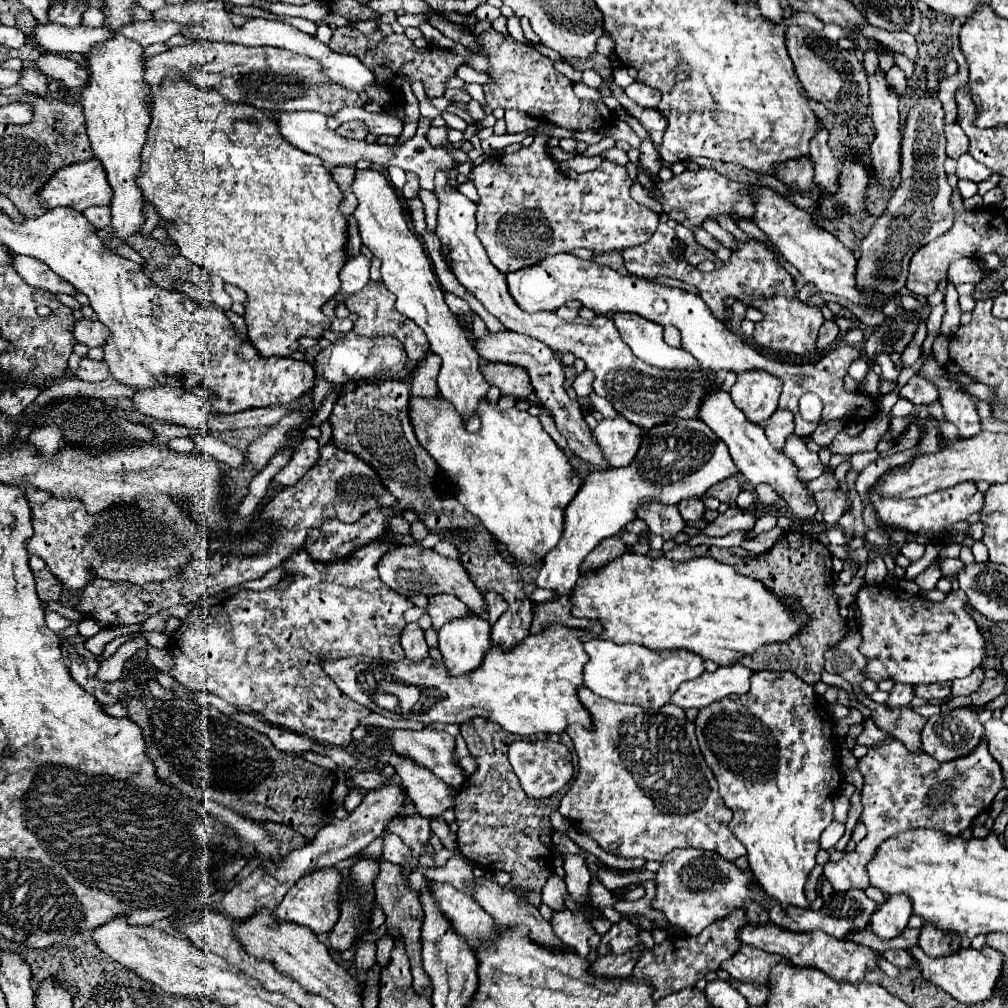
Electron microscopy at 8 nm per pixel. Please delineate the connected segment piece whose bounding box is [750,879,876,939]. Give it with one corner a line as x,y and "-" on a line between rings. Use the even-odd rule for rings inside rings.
752,879
750,881
750,887
754,889
754,901
760,903
768,915
770,915
770,921
784,927
784,929
790,929
790,931
824,931
836,939
846,939
850,935
850,931
854,929
864,929
868,927
868,921
876,909
876,903
866,897
866,893
862,889
848,889
844,893
832,893
832,897
818,909
818,911
812,911
812,909
800,909
800,907
792,907
792,909
782,909
776,901
772,901
760,887
758,887
758,881

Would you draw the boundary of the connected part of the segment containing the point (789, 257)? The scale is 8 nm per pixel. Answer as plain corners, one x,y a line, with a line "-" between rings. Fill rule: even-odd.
752,185
752,191
756,191
756,213
754,223
768,235
768,239
780,249
784,259
794,265
800,271
800,277
794,279
796,293
806,285
814,283
822,293
838,295
846,301
860,303
864,297
860,297
860,291
856,289
856,257
850,249
846,249
832,233
818,227
810,213
804,209
798,209
788,199
778,195
776,191
768,187
756,187

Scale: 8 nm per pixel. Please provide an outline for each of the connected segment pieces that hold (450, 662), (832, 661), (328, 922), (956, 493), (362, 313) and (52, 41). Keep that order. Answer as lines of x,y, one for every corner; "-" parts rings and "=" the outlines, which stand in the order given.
472,613
448,621
448,625
438,631
438,647
452,675
470,673
482,663
490,647
490,623
=
848,629
846,637
824,653
824,659
826,659
824,669
828,673
836,673
836,675
844,677
846,681
850,681
857,696
863,693
861,689
861,683
864,681
862,669
866,667
866,657
862,657
862,653
858,653
860,643
862,643
860,633
854,629
=
334,867
322,869
322,871
316,871
316,873
310,873
310,875
302,877
292,887
292,891
286,893
286,897
282,899
282,903
276,907
276,911
274,911
276,921
278,923
290,921
290,923
304,925
304,927
308,927
316,935
328,933
336,925
338,915
340,915
338,895
336,895
336,891
340,889
340,881
342,881
342,873
338,869
334,869
=
970,481
956,485
952,489
936,491
930,495
906,499
906,501
890,501
886,497
870,497
870,499
878,513
878,519
886,527
900,527
910,533
928,533
928,535
936,535
938,539
948,539
948,533
944,529
948,529
958,521
964,521
966,517
970,517
972,513
978,513
984,507
984,495
=
370,281
362,291
354,293
354,295
348,295
340,289
340,293
336,297
332,297
332,301
328,301
328,305
324,305
324,315
326,317
334,317
334,309
338,307
338,303
344,303
352,313
358,313
358,335
366,335
366,337
396,337
404,349
406,349
406,355
408,355
408,361
410,363
416,363
420,359
426,357
428,353
428,343
424,343
424,333
420,333
420,327
404,317
402,313
396,311
394,307
394,297
392,293
388,293
388,289
384,289
384,283
374,283
=
54,23
36,25
36,43
50,53
82,53
86,55
92,45
112,37
104,27
62,27

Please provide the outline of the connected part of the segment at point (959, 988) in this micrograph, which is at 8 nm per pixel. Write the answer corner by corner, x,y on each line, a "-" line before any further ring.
984,945
980,949
972,949
972,947
958,949
956,953
950,953
948,957
928,957
920,947
912,947
910,955
918,963
918,969
926,981
930,981
936,987
940,987
942,991
950,993
960,1003
986,1001
992,995
994,985
1002,971
1002,955
996,953
994,949
988,949
988,945

